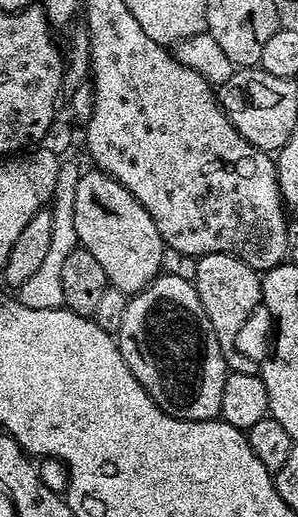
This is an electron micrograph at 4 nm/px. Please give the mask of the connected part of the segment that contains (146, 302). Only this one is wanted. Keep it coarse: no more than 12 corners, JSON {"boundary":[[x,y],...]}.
{"boundary":[[159,273],[118,350],[173,418],[219,417],[228,373],[193,282]]}

